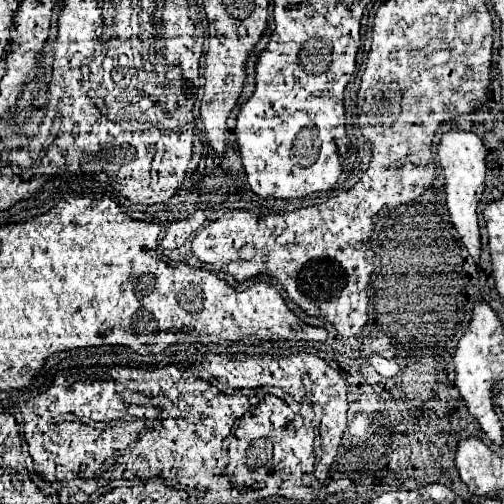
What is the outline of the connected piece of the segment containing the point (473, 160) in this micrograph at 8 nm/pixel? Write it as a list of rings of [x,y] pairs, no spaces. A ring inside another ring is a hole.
[[[450,129],[446,133],[442,133],[440,143],[436,147],[438,153],[438,163],[444,171],[444,193],[446,193],[446,207],[450,207],[450,217],[452,223],[456,225],[462,243],[466,245],[470,257],[478,263],[478,255],[480,255],[480,229],[478,229],[478,219],[476,219],[476,205],[482,197],[484,191],[484,179],[486,179],[486,149],[480,141],[480,137],[476,133],[470,131],[458,131],[458,129]]]

